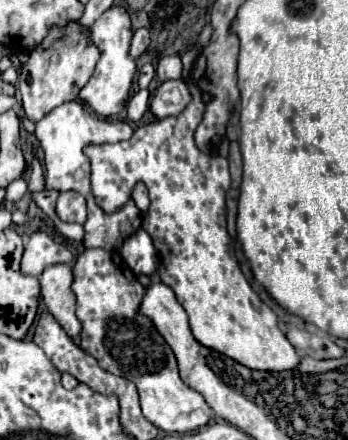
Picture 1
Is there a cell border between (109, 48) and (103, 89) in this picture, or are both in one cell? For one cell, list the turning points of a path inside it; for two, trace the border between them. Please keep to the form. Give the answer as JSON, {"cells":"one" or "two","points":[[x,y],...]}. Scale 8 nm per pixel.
{"cells":"one","points":[[115,71]]}

